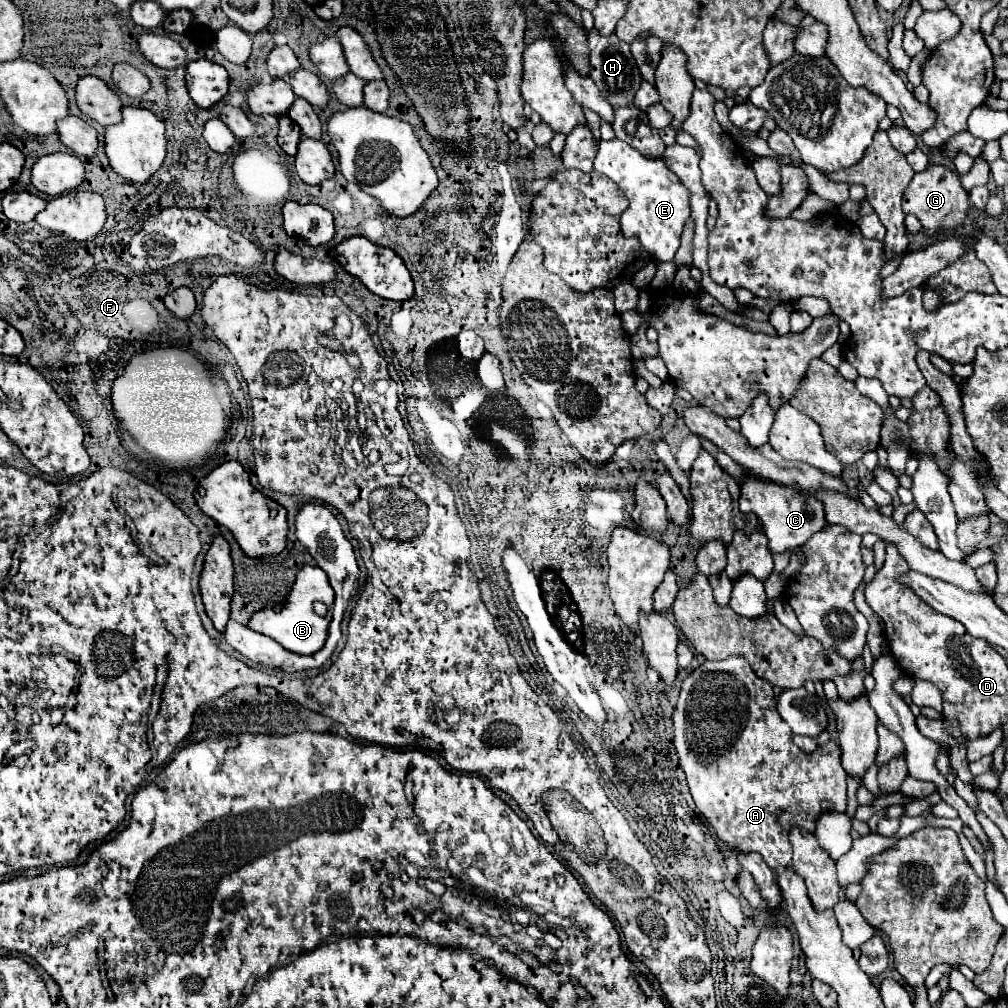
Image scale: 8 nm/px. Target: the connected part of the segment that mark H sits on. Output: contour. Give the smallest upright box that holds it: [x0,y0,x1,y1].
[588,30,642,106]

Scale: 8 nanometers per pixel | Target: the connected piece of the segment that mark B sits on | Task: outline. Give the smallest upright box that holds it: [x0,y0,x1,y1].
[248,564,334,654]

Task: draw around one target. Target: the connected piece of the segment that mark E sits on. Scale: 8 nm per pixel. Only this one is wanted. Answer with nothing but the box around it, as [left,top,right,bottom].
[594,140,690,262]

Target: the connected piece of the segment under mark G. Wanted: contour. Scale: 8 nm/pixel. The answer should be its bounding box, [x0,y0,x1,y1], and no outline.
[902,164,968,234]

